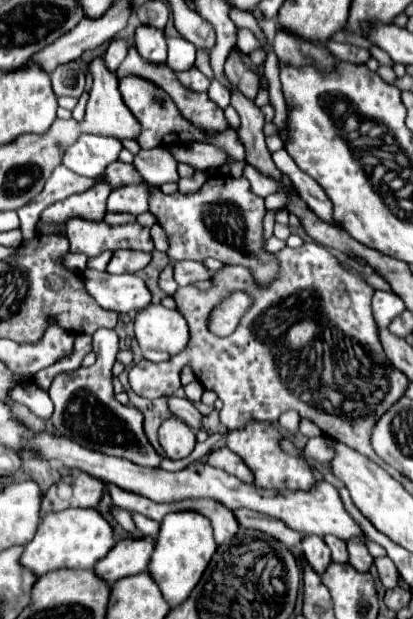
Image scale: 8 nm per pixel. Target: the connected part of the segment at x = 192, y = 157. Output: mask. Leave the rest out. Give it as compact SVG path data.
M192 142L192 144L182 144L182 146L172 146L170 150L172 150L172 154L178 162L186 162L196 170L218 168L230 158L222 148L218 148L214 144L206 144L206 142Z

